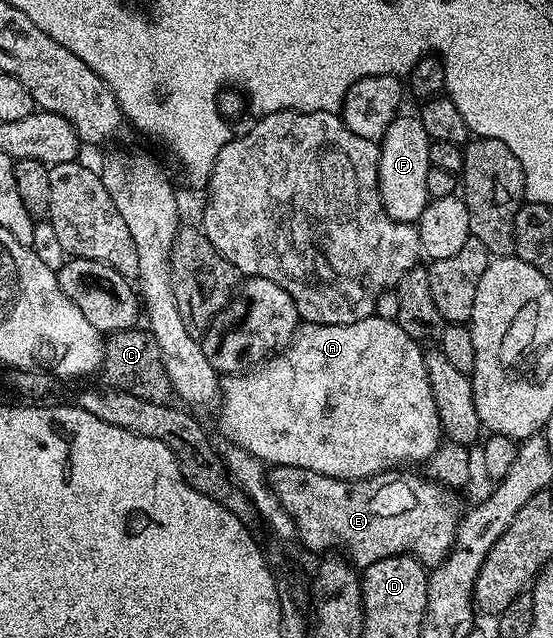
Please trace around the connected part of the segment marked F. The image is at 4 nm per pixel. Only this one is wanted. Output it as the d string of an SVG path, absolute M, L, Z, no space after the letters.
M399 114L389 123L379 142L378 191L390 217L400 223L414 223L430 200L427 193L427 173L432 165L431 140L419 116L404 114Z

